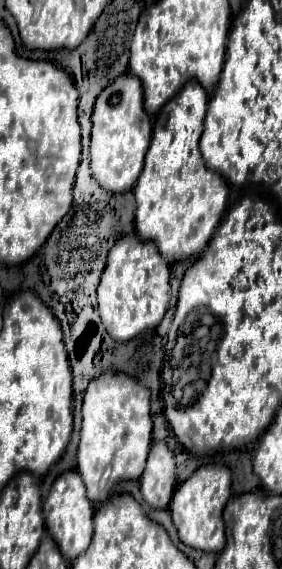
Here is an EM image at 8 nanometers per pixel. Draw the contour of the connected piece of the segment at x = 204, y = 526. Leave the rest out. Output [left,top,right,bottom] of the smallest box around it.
[170,464,232,552]

